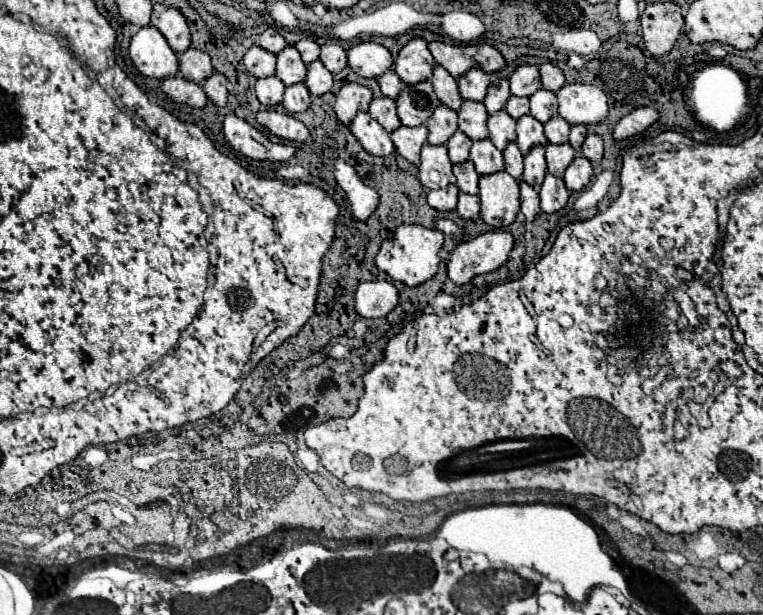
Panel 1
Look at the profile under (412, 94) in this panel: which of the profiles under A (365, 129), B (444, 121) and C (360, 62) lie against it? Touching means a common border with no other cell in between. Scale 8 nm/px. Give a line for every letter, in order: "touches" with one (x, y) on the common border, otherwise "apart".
A: apart
B: touches (431, 113)
C: apart

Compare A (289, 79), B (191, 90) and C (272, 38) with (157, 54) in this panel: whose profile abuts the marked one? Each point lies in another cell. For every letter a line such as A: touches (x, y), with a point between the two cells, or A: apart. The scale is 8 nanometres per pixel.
A: apart
B: touches (170, 76)
C: apart

